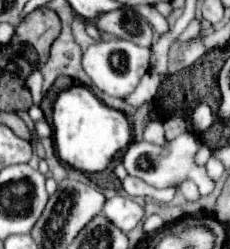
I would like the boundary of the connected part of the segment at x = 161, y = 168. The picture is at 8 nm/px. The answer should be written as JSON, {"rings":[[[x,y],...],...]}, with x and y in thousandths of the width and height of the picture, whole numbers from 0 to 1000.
{"rings":[[[791,538],[774,554],[757,554],[748,570],[730,570],[730,586],[678,586],[678,578],[652,578],[652,570],[574,570],[574,610],[557,602],[530,635],[530,659],[548,675],[548,691],[565,707],[591,707],[626,731],[643,731],[652,747],[670,755],[722,755],[722,747],[774,747],[791,723],[809,715],[835,715],[861,755],[870,755],[870,779],[896,787],[922,771],[930,755],[930,731],[896,707],[896,683],[852,667],[843,659],[843,618],[861,610],[870,594],[870,562],[852,546],[826,546],[826,538]]]}

